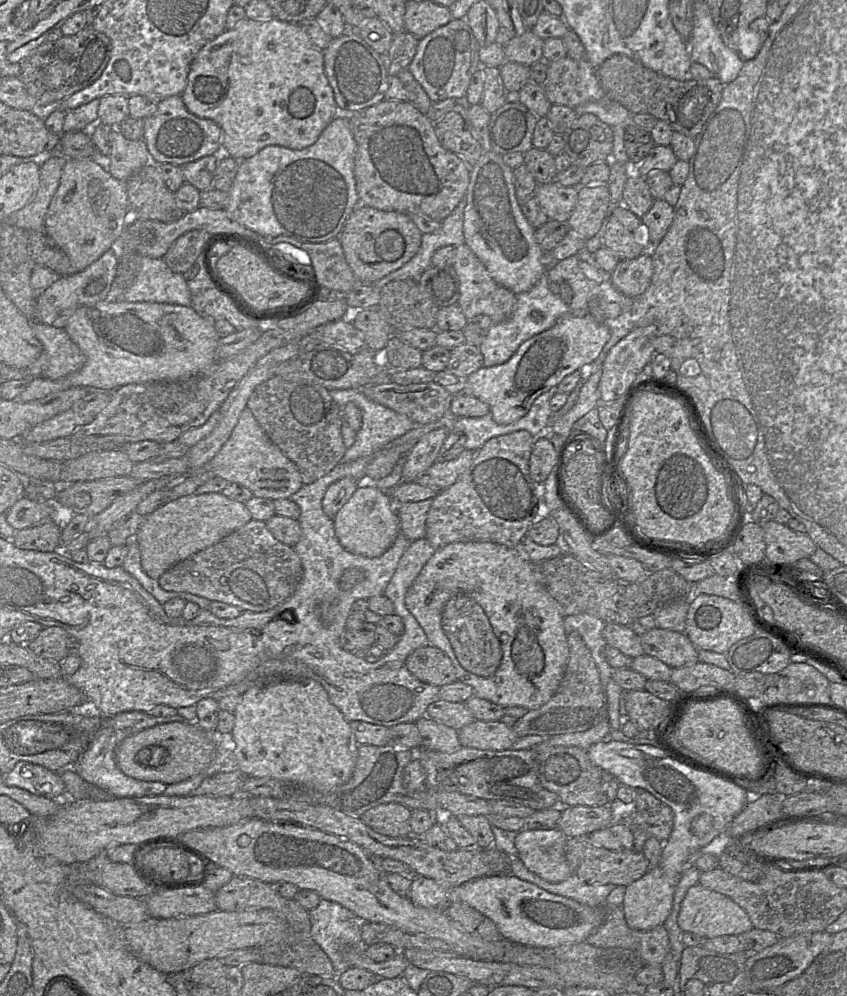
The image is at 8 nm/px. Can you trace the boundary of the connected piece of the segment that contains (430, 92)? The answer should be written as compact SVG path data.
M465 18L452 19L420 39L408 70L421 85L431 102L464 99L473 74L480 69L480 45Z

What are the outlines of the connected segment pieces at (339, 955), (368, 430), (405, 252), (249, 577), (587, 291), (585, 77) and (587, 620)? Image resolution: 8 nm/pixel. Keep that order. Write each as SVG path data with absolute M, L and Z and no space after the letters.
M321 899L319 905L309 911L311 937L330 959L338 975L349 966L344 958L346 948L364 948L361 940L360 920L348 909L338 903Z
M331 389L329 390L329 393L341 409L348 402L353 402L360 408L362 414L362 425L356 432L355 442L351 447L347 448L341 462L351 462L360 457L374 455L374 453L386 447L396 438L423 425L414 422L407 416L400 414L384 405L372 401L363 394L361 389Z
M358 205L345 222L338 241L359 284L372 285L403 267L417 254L422 233L405 213Z
M252 519L221 541L168 569L157 580L166 591L186 592L210 601L234 605L242 611L265 612L287 601L303 579L301 560L293 547L278 541L264 521Z
M583 248L576 255L554 262L546 270L550 282L566 282L573 291L569 304L570 314L576 317L591 316L597 322L604 324L610 331L610 339L604 345L600 355L588 369L602 369L602 364L609 350L636 326L633 321L632 305L634 298L625 296L612 284L611 273L603 270L594 258L594 254Z
M566 56L547 62L544 92L551 104L576 108L579 105L607 98L588 60L574 60Z
M586 613L568 615L565 616L564 620L566 634L568 635L572 631L577 631L590 650L604 690L606 690L609 679L613 678L614 671L604 656L604 649L607 646L603 638L605 626L606 623L603 620Z

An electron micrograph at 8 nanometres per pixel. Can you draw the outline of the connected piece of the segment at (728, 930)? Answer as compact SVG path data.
M700 884L688 889L681 903L678 925L683 932L694 933L705 939L723 935L738 936L754 928L748 914L737 903L729 897L707 889Z

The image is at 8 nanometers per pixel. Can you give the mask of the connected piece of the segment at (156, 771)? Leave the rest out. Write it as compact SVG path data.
M170 722L142 730L125 738L116 749L119 768L128 776L141 781L179 783L215 766L216 736L201 729L195 722Z

